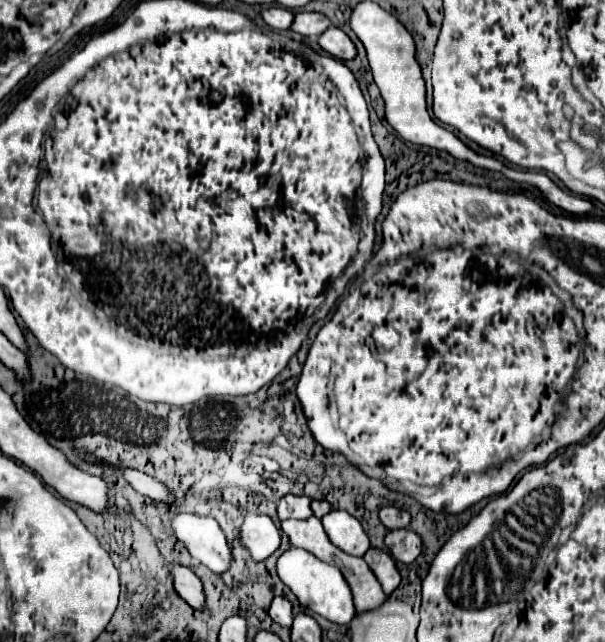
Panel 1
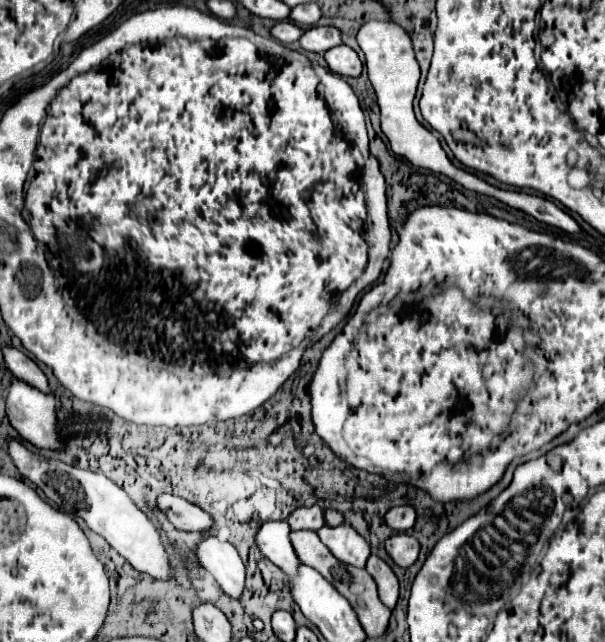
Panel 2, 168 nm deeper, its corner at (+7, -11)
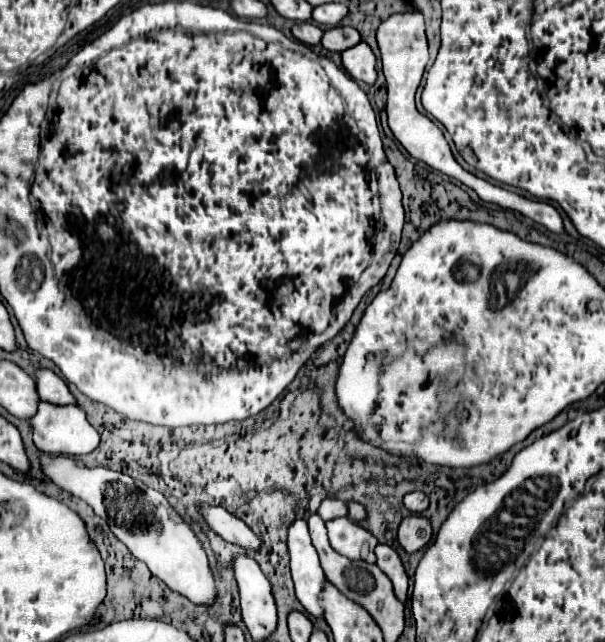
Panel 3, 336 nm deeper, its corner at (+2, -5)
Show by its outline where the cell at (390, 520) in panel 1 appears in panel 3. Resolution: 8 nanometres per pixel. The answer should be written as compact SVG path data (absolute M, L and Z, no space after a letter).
M409 492L405 498L403 498L403 504L407 510L411 510L413 514L421 514L429 508L429 498L427 494L423 492Z

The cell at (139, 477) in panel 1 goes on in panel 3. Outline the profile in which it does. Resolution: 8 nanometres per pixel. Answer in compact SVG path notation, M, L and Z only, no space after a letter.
M219 506L203 508L201 512L203 512L209 528L215 530L221 538L241 546L247 552L259 552L259 548L261 548L259 536L241 518L229 514L225 508L219 508Z

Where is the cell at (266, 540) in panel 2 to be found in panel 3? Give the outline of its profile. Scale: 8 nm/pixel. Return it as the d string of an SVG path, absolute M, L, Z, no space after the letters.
M295 520L289 526L289 556L291 556L291 574L295 582L295 592L305 610L317 618L323 618L323 604L319 592L323 590L327 578L319 566L317 552L309 538L309 528L305 520Z

